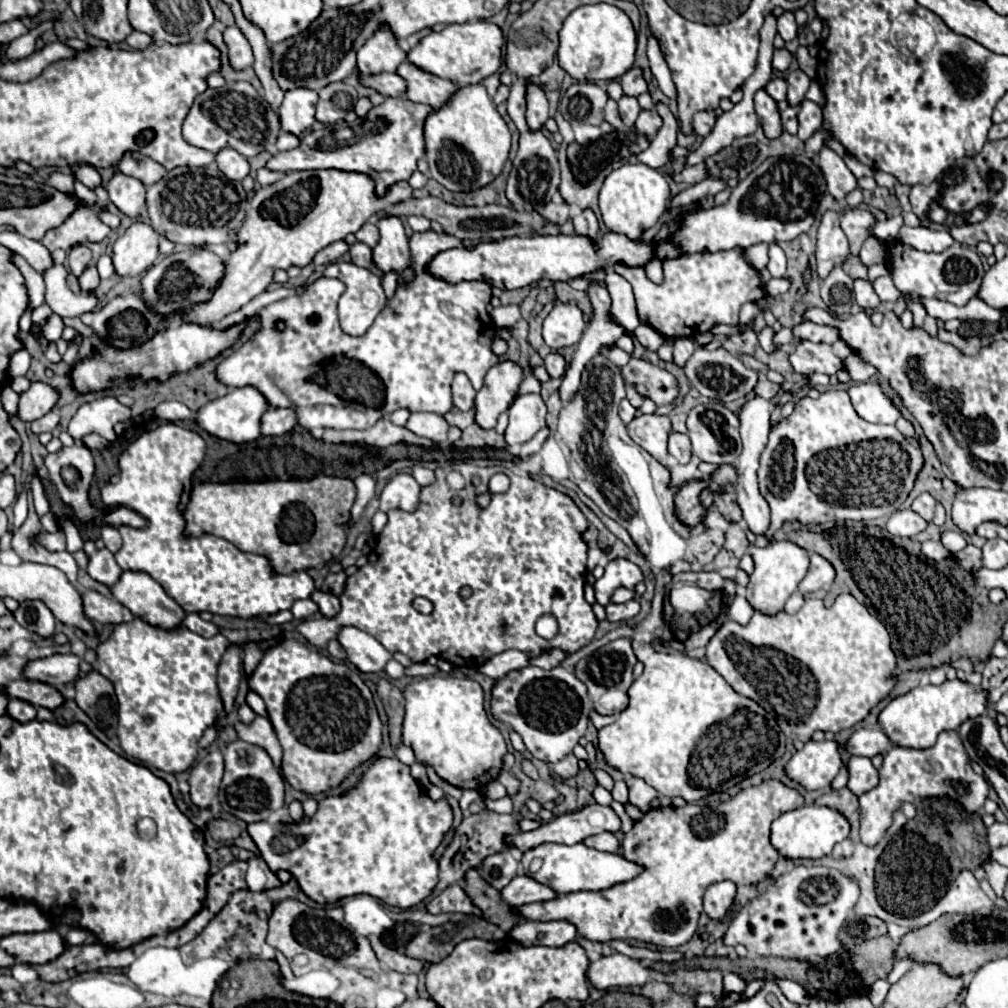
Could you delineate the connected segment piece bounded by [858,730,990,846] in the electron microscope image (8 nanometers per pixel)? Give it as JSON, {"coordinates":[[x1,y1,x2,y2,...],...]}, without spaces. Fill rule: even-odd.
{"coordinates":[[944,730,938,736,938,742,926,750,892,746,886,752,886,758,882,762,882,768,878,770,878,776,880,776,878,786,858,798,860,840,866,846,876,846,884,838,886,830,892,826,892,814,900,810,904,802,916,802,924,798,950,798,962,804,966,814,976,814,982,810,990,790,986,778,978,776,972,770,968,754,956,730]]}

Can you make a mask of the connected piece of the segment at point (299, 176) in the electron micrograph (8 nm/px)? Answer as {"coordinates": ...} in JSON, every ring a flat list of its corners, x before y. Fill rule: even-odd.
{"coordinates":[[344,170,288,172,276,184,260,188,250,200,246,220,238,232,240,248,232,252,232,258,226,262,226,276,222,286,214,290,214,296,208,304,194,306,192,322,204,326,220,322,224,316,240,310,254,296,264,292,272,282,272,272,276,268,288,270,292,264,308,266,318,250,326,248,330,242,344,240,348,234,358,232,374,214,408,198,412,198,412,188,408,182,392,184,390,190,378,198,374,178,368,174,354,174],[274,198,278,198,282,210,286,210,286,222,282,222,278,216,262,214,264,202]]}

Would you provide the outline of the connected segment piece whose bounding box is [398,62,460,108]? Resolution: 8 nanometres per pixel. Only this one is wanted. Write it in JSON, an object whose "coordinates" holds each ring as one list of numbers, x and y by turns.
{"coordinates":[[404,62,398,68,398,74,406,80,408,90,406,90,406,98,414,100,414,102,422,102,422,104,430,104,434,108,442,108,446,106,446,102,450,102,452,94,460,88,458,84,450,82,450,80,442,80,434,74,426,74,422,70,418,70,416,66,412,66,410,62]]}

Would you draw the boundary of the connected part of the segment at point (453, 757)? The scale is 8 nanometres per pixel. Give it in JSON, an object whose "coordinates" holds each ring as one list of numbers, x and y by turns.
{"coordinates":[[437,673,418,678,404,690,404,746,412,748,420,764,432,766,436,774,458,788,480,788,496,780,502,758,508,752,498,728,488,722,484,694,478,682,468,677]]}

